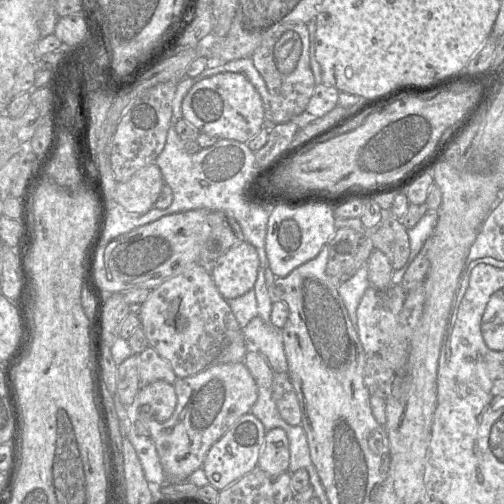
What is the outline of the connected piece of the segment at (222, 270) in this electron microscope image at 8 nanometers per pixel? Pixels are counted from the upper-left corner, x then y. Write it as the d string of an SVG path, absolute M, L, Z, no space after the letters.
M244 240L212 263L211 277L222 297L230 300L253 289L258 268L258 253L253 245Z

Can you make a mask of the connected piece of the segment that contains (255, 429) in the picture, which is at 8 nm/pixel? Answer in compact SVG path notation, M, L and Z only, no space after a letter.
M252 413L241 416L208 451L202 469L208 483L218 491L236 483L257 467L267 430Z

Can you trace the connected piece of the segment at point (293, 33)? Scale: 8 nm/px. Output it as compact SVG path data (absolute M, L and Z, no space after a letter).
M307 23L278 24L266 32L251 56L253 64L267 86L270 102L265 110L267 124L280 124L300 116L313 95L316 83L310 65L310 39Z

